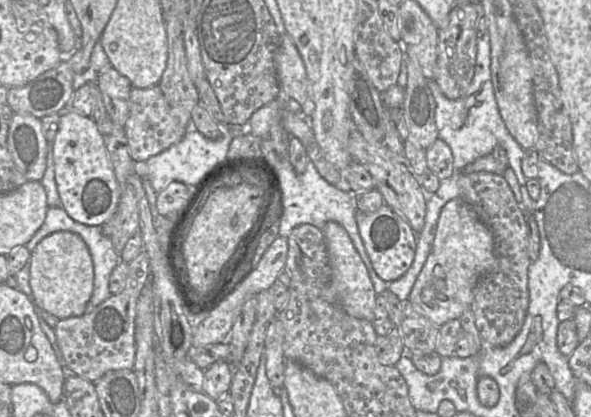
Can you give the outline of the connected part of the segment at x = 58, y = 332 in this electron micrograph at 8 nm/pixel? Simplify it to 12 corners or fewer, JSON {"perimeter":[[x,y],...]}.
{"perimeter":[[143,249],[122,292],[58,321],[70,374],[95,382],[133,370]]}

